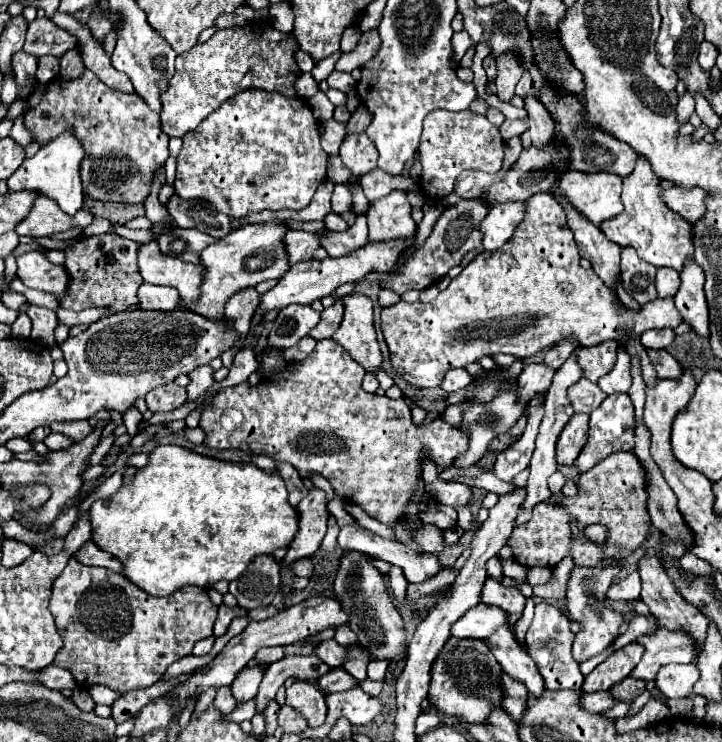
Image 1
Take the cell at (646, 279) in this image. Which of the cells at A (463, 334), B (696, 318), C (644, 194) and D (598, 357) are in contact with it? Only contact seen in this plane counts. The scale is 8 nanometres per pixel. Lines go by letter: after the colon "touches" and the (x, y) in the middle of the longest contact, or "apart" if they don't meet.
A: touches (649, 301)
B: apart
C: touches (639, 255)
D: apart

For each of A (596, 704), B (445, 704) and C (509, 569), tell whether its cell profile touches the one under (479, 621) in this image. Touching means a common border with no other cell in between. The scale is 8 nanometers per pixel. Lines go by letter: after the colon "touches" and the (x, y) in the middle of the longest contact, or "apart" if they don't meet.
A: apart
B: touches (467, 637)
C: apart

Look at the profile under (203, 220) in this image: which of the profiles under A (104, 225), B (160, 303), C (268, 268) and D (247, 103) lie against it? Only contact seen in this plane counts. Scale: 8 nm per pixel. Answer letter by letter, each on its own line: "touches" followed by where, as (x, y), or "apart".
A: apart
B: apart
C: touches (226, 235)
D: touches (207, 201)

